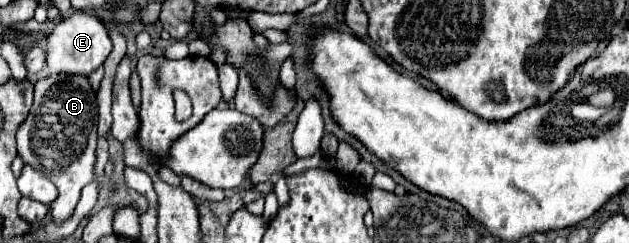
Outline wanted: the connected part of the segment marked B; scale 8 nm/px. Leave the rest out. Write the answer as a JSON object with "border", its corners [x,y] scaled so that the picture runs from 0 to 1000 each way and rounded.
{"border":[[[81,309],[56,342],[56,416],[46,490],[27,539],[30,646],[72,712],[94,778],[91,827],[81,835],[87,918],[113,893],[129,778],[145,753],[154,605],[154,407],[138,317],[129,309]]]}

